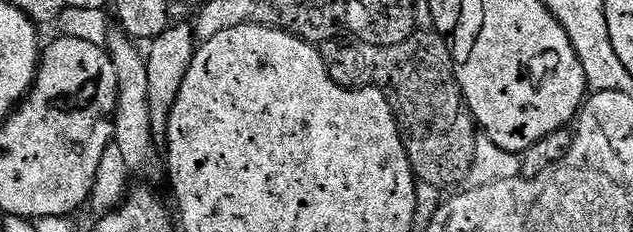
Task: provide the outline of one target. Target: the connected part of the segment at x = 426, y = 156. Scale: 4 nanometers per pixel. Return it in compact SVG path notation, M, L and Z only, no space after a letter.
M416 32L401 44L388 46L371 46L368 42L347 40L342 43L343 50L338 50L335 47L338 45L334 41L329 41L322 43L321 53L329 76L338 80L344 87L376 86L382 92L395 117L407 159L411 161L411 171L422 185L432 188L455 185L458 187L458 182L462 178L464 181L471 173L477 127L463 98L459 82L455 79L455 64L451 61L448 39L438 32L430 33Z

